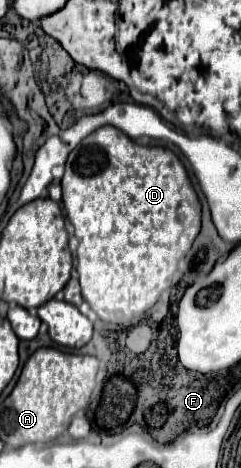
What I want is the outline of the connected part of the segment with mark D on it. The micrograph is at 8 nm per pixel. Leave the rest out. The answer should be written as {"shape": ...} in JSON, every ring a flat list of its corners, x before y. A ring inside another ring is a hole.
{"shape":[[114,126,98,128,96,132,92,132,88,138,84,138,70,152,70,156,66,160,66,172,64,172,64,178,62,178,62,202,64,202,64,208,66,208,68,220,74,224,74,236,78,238,78,250,76,250,78,266,76,266,76,270,78,270,78,276,80,276,82,298,90,304,90,308,98,314,100,320,110,322,110,324,126,324,126,322,134,320,136,316,144,314,146,310,150,310,156,304,160,292,164,292,170,286,170,280,176,274,178,262,186,256,194,238,200,232,200,202,198,202,198,196,196,196,196,192,194,192,194,188,188,180,188,174,186,174,182,162,170,150,146,148,146,146,136,144,132,138,128,138,122,130,118,130]]}

